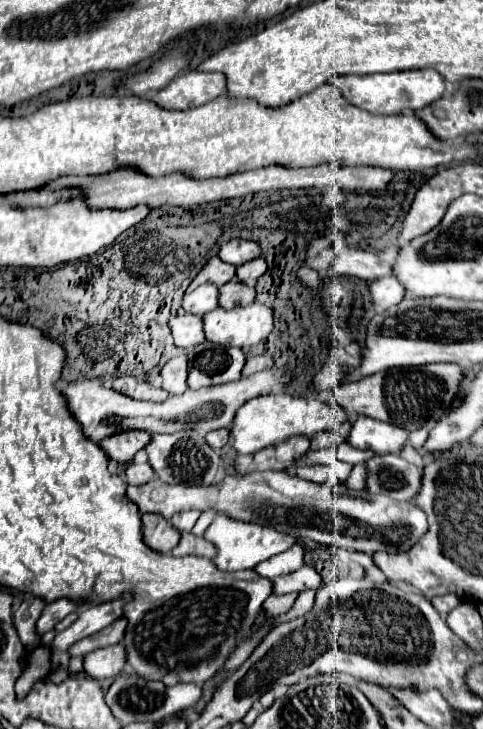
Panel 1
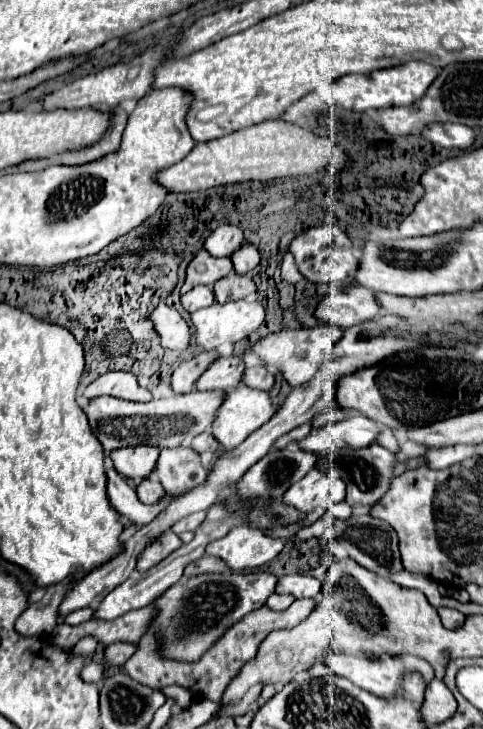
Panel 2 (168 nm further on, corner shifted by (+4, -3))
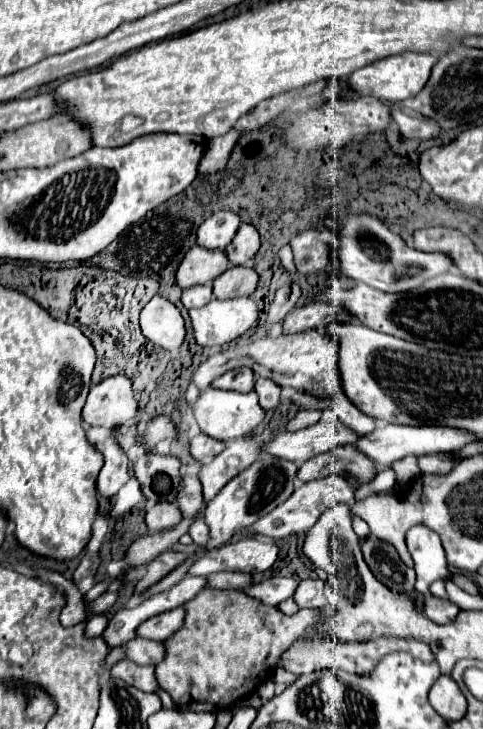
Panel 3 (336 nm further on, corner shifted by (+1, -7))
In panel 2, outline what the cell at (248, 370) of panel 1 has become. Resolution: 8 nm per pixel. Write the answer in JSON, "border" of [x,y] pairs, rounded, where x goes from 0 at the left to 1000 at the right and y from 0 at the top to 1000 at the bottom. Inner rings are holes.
{"border":[[[526,502],[526,505],[509,505],[501,524],[518,532],[555,538],[567,529],[567,513],[559,513],[551,502]]]}

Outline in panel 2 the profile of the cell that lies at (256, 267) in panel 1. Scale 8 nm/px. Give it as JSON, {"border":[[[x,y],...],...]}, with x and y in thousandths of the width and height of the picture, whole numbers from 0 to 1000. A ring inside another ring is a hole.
{"border":[[[505,332],[476,354],[480,354],[484,370],[489,370],[493,376],[513,376],[513,373],[522,373],[522,370],[534,365],[534,359],[538,359],[538,348],[534,348],[530,337],[518,335],[518,332]]]}

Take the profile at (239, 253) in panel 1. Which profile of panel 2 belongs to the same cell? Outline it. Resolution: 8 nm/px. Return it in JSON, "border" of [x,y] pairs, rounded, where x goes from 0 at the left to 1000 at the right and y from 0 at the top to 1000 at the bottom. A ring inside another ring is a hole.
{"border":[[[455,307],[422,329],[422,340],[443,351],[476,351],[493,337],[501,337],[501,313],[489,307]]]}

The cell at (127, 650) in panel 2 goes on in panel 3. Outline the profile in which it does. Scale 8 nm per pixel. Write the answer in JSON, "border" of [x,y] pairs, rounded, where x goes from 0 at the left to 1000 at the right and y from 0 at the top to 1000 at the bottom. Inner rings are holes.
{"border":[[[275,875],[259,883],[259,897],[263,905],[304,914],[304,911],[329,911],[337,905],[342,897],[342,886],[337,881],[317,881],[317,878],[300,878],[300,875]]]}

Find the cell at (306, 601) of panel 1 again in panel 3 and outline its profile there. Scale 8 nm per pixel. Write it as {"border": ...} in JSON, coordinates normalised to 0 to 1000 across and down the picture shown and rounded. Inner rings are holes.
{"border":[[[458,785],[429,790],[429,807],[383,829],[383,859],[375,859],[375,864],[366,864],[358,875],[342,878],[342,903],[329,908],[329,914],[321,914],[321,925],[329,941],[354,952],[362,966],[391,966],[391,968],[371,968],[375,974],[441,977],[449,974],[445,966],[453,966],[458,957],[474,957],[474,966],[516,957],[532,947],[536,936],[553,933],[565,925],[565,919],[582,905],[582,897],[623,870],[631,870],[640,861],[648,861],[656,853],[669,850],[665,837],[623,834],[611,845],[590,845],[569,831],[549,831],[503,812],[466,812],[466,809],[503,809],[516,801],[520,801],[516,787]]]}

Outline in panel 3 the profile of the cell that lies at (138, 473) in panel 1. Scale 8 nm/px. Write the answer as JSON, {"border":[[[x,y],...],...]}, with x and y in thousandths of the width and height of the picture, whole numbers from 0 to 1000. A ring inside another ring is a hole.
{"border":[[[333,686],[333,689],[321,689],[317,694],[304,694],[300,713],[304,713],[308,727],[329,730],[329,727],[346,727],[362,722],[375,713],[375,702],[358,689]]]}

